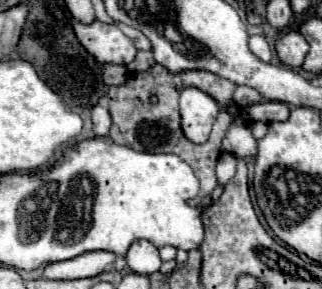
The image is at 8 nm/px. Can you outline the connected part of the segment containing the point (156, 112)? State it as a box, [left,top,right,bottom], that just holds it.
[109,64,237,206]

